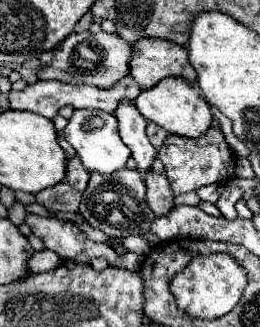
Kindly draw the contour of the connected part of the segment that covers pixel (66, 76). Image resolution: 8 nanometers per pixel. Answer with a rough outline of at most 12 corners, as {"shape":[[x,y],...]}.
{"shape":[[104,30],[70,34],[38,80],[114,86],[132,46]]}

